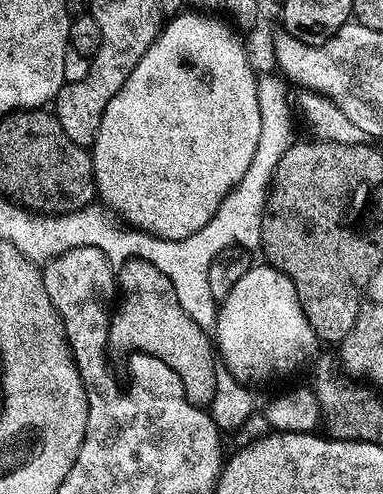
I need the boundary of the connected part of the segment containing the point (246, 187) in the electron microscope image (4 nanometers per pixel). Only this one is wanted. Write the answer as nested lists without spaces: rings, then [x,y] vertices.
[[[280,75],[277,76],[261,76],[257,82],[257,97],[259,98],[259,118],[261,119],[261,129],[259,130],[259,146],[255,150],[255,158],[251,158],[251,166],[247,166],[247,174],[243,174],[243,178],[235,187],[227,194],[227,198],[223,198],[223,202],[219,206],[219,210],[211,218],[211,222],[207,222],[207,226],[203,226],[203,230],[199,230],[195,234],[191,234],[182,240],[174,240],[172,242],[151,242],[150,237],[145,234],[133,234],[137,236],[117,236],[113,240],[113,248],[117,252],[121,252],[124,248],[134,248],[134,253],[139,254],[140,259],[151,262],[158,268],[162,274],[167,277],[173,284],[174,293],[181,288],[189,288],[189,300],[185,300],[183,310],[189,315],[199,327],[208,329],[217,318],[218,301],[211,296],[210,287],[207,282],[208,267],[211,266],[211,260],[215,258],[221,250],[232,249],[236,246],[238,249],[257,250],[261,247],[261,227],[263,226],[263,214],[265,213],[265,200],[269,197],[269,189],[273,182],[273,171],[277,168],[279,158],[283,158],[283,154],[289,148],[293,132],[293,124],[289,121],[289,110],[291,114],[291,100],[285,97],[286,81]]]

